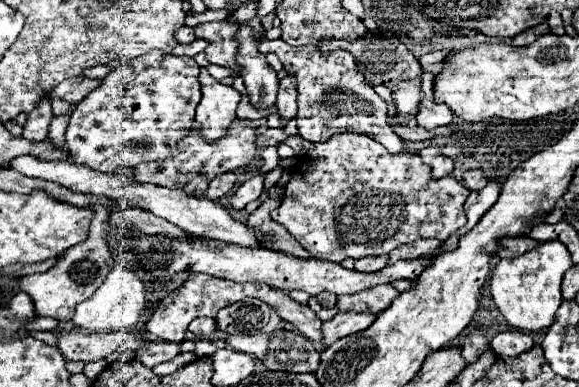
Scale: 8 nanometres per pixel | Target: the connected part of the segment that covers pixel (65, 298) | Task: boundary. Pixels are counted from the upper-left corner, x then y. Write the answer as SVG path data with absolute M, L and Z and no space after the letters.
M100 204L92 206L92 208L94 208L96 216L92 220L90 234L82 244L66 250L66 254L62 254L58 264L52 266L48 272L22 276L20 286L34 300L34 308L36 308L38 316L50 316L50 318L60 320L60 322L70 320L74 316L74 308L80 302L88 300L98 290L98 286L104 282L106 274L110 272L112 258L110 258L110 250L108 250L106 240L104 240L106 232L110 230L110 226L108 226L110 210L106 206L100 206Z

